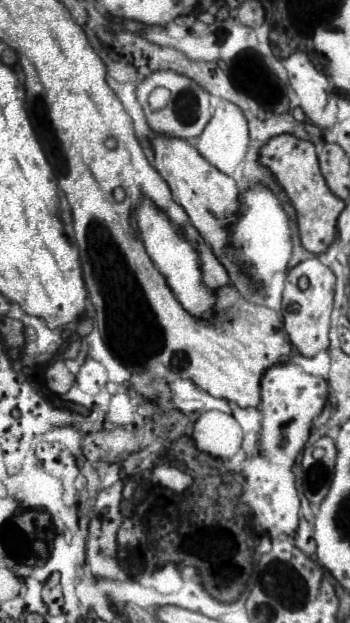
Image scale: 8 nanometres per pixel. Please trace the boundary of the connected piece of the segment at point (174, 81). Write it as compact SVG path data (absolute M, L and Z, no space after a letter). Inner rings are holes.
M156 70L150 76L146 76L138 84L136 96L138 96L138 102L144 108L144 114L146 114L146 120L150 124L150 128L156 134L166 134L166 136L176 136L176 138L190 140L190 138L196 138L210 120L210 94L198 82L194 82L192 78L182 76L182 74L174 72L174 70ZM158 86L170 90L170 102L162 110L152 110L150 104L148 104L148 96Z

